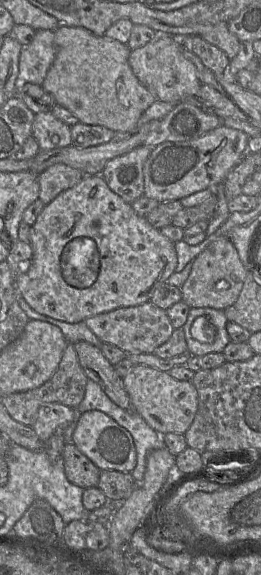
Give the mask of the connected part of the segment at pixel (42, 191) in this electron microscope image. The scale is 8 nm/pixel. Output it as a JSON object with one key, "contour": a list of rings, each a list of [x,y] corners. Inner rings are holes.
{"contour":[[[58,163],[38,175],[39,199],[46,205],[61,192],[76,185],[84,173],[66,164]]]}

